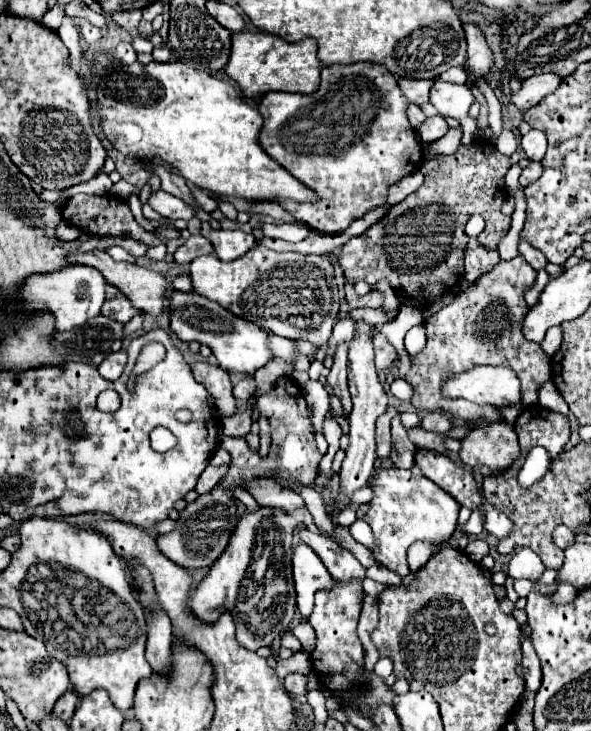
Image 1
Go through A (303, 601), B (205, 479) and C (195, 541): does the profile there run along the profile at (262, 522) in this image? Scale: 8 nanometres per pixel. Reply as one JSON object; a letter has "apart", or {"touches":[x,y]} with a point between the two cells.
{"A":{"touches":[293,581]},"B":"apart","C":{"touches":[227,543]}}

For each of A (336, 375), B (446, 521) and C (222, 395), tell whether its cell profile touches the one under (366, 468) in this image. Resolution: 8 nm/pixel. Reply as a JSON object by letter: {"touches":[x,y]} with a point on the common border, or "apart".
{"A":{"touches":[347,382]},"B":{"touches":[371,478]},"C":"apart"}

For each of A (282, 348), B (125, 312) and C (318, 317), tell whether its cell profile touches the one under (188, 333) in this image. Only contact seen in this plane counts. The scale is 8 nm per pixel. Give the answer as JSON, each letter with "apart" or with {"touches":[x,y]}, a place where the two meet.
{"A":{"touches":[269,344]},"B":"apart","C":{"touches":[230,311]}}

